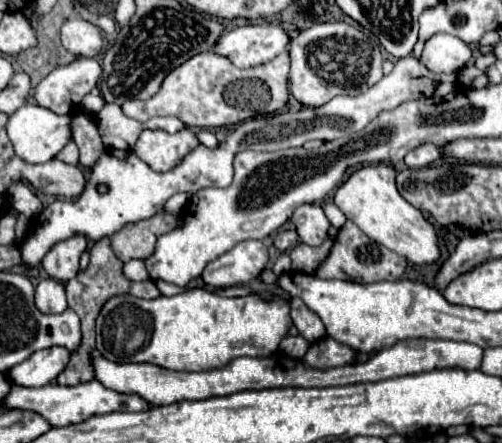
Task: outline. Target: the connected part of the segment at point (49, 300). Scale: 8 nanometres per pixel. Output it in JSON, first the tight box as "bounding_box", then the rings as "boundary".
{"bounding_box":[36,279,66,313],"boundary":[[[44,279],[36,285],[36,307],[42,313],[62,313],[66,309],[64,285],[56,279]]]}

